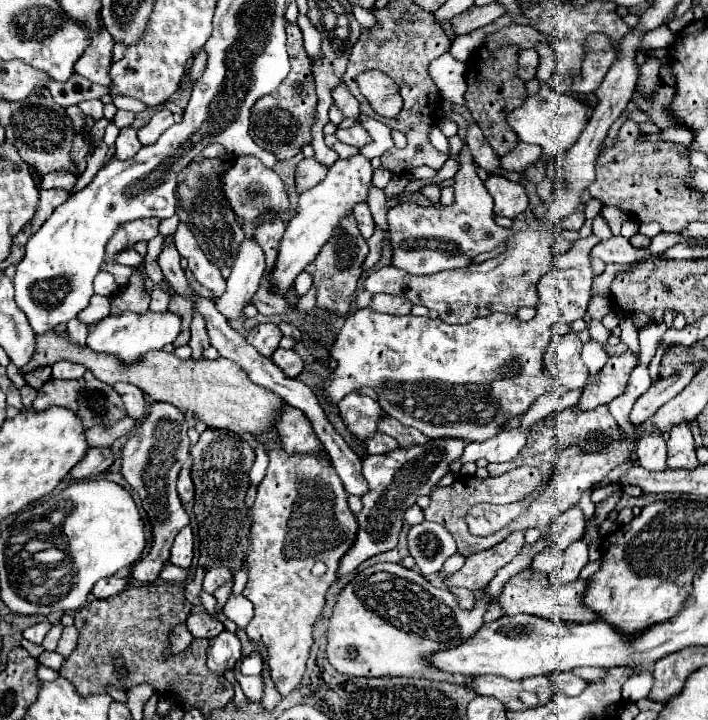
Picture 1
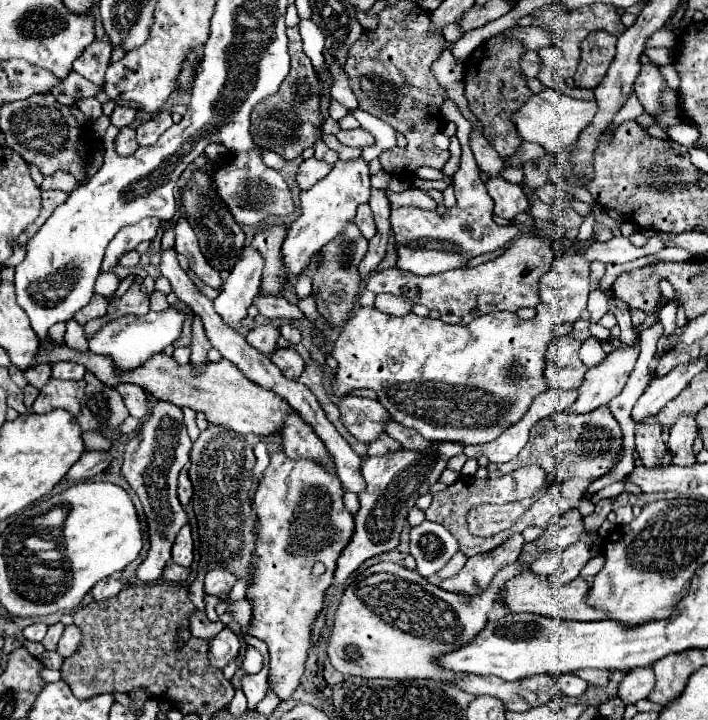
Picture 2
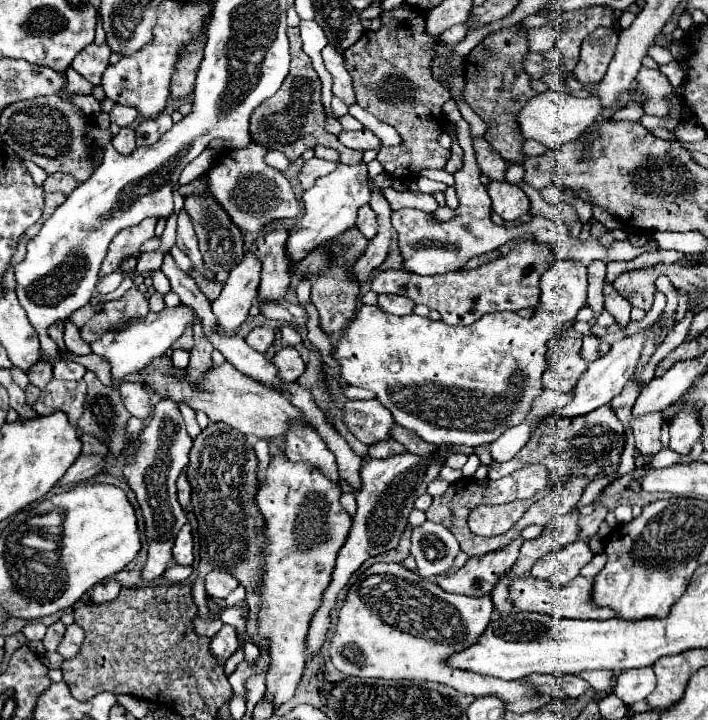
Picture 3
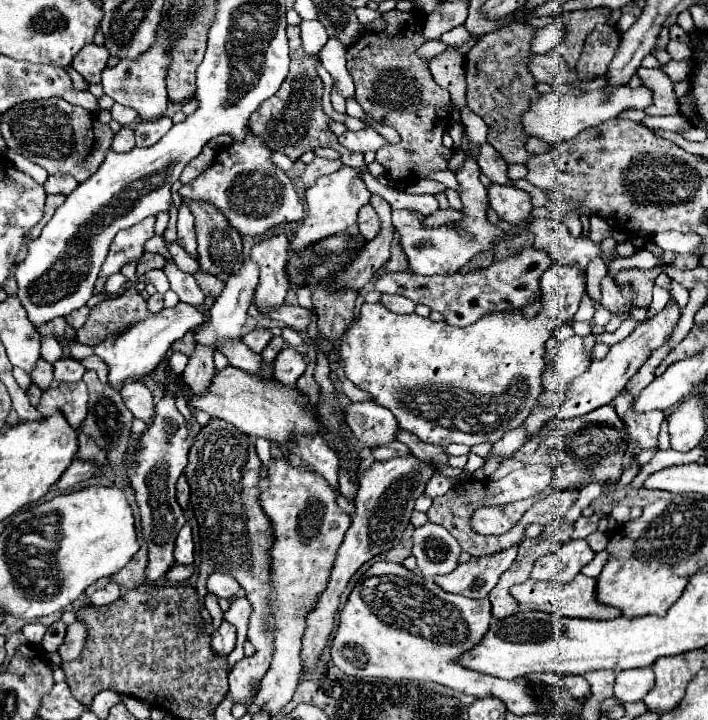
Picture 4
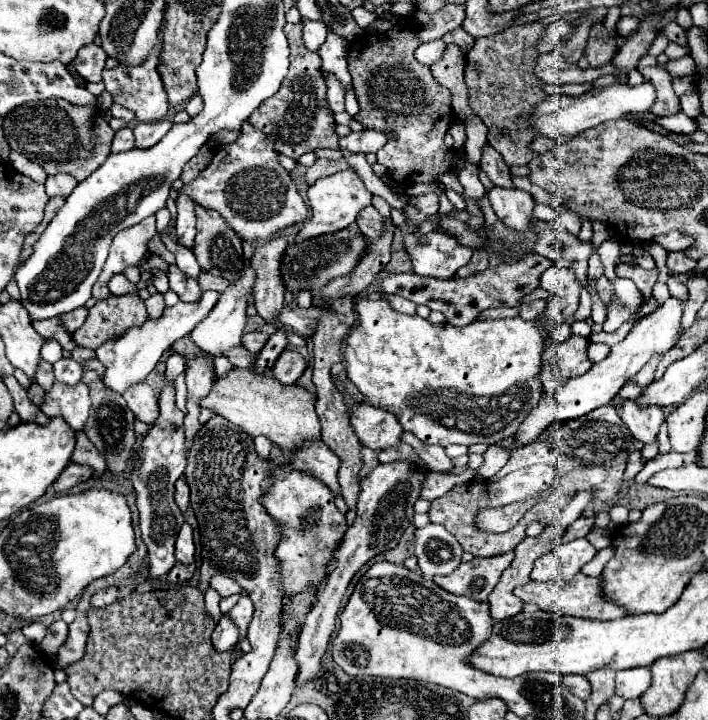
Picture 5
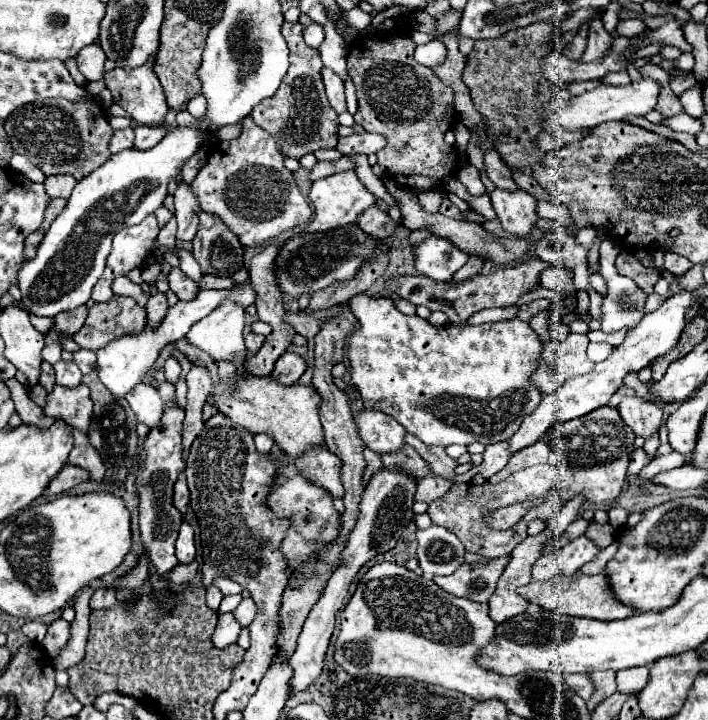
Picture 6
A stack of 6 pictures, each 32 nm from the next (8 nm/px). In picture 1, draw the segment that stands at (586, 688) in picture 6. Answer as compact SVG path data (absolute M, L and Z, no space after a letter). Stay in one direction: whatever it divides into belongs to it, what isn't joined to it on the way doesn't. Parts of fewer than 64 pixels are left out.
M572 672L552 674L552 678L554 678L556 686L558 686L564 694L568 694L568 696L578 696L578 694L582 694L582 692L584 692L584 688L588 686L588 682L584 682L582 678L574 676Z

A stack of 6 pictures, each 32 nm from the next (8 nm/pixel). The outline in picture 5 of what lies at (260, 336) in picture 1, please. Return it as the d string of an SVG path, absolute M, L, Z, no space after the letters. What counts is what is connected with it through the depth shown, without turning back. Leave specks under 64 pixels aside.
M248 332L248 334L244 334L244 346L246 346L246 350L250 354L258 354L266 340L268 340L268 334L262 334L262 332Z

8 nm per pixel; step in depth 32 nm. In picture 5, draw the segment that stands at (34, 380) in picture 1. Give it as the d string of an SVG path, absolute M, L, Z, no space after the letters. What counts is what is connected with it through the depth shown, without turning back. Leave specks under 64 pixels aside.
M42 360L40 366L38 366L36 382L38 382L46 392L48 392L48 388L54 384L54 370L52 370L52 364L48 364L46 360Z

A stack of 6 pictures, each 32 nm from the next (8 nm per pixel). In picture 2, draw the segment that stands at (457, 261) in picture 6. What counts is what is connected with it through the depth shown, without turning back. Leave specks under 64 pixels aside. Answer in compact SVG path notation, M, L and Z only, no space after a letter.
M452 100L444 102L442 114L446 120L452 120L458 126L456 138L460 140L460 146L462 146L462 166L454 174L454 188L456 188L458 204L450 208L448 216L438 216L436 210L420 210L420 208L406 208L406 206L392 210L390 214L390 224L396 234L398 266L406 272L420 274L420 276L464 268L470 258L480 256L484 252L492 252L508 244L510 240L516 238L518 232L522 232L518 224L512 224L510 228L506 228L506 226L498 226L493 220L494 203L484 182L480 180L480 168L470 148L472 124L460 114L458 106Z

